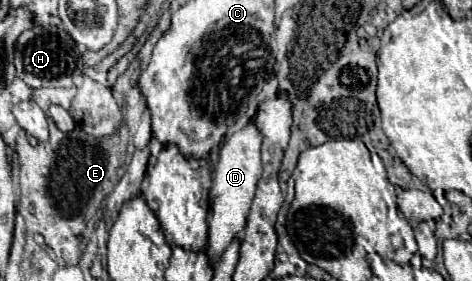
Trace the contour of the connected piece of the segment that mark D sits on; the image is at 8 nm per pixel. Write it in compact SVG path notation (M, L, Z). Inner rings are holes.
M250 119L242 129L234 131L220 149L220 161L214 167L212 189L210 189L210 211L208 211L208 257L212 263L224 253L234 237L246 227L246 217L254 199L256 185L262 177L262 161L260 161L260 145L262 133L256 129L254 119Z

